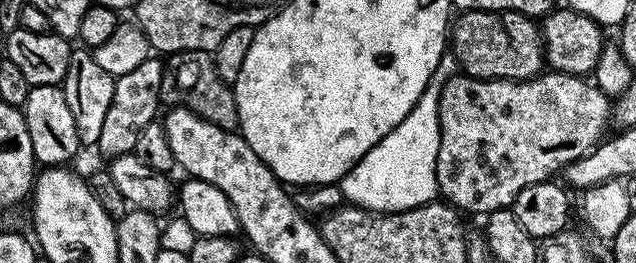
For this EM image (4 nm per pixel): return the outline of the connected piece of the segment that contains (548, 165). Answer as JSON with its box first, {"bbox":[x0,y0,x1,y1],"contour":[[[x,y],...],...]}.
{"bbox":[437,72,611,216],"contour":[[[464,72],[454,73],[441,88],[439,96],[439,124],[441,125],[441,139],[439,140],[439,156],[437,157],[437,188],[440,197],[448,205],[458,211],[470,210],[473,214],[488,216],[497,210],[504,210],[512,207],[515,196],[523,192],[531,184],[550,181],[554,176],[560,175],[570,162],[577,158],[583,158],[598,142],[602,141],[606,133],[605,125],[608,127],[611,122],[611,98],[603,93],[592,81],[575,74],[559,74],[556,72],[542,72],[536,78],[528,78],[522,82],[512,82],[502,78],[470,78]]]}

